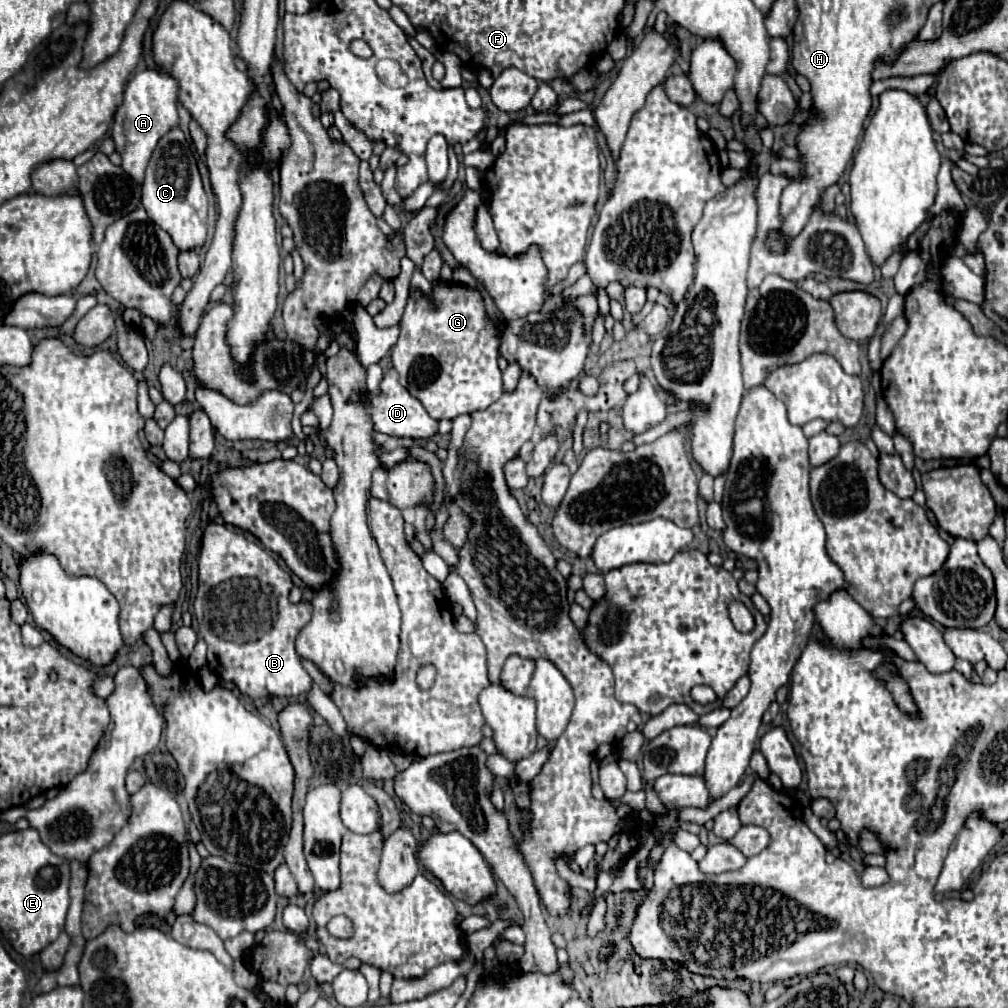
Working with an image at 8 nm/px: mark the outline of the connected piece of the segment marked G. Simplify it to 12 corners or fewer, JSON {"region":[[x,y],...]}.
{"region":[[410,292],[392,364],[436,418],[504,392],[482,296]]}

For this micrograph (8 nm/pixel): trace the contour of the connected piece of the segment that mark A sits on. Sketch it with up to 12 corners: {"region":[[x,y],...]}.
{"region":[[138,72],[112,124],[122,168],[142,184],[178,124],[178,84]]}

